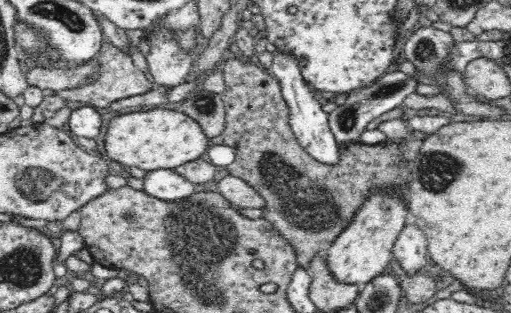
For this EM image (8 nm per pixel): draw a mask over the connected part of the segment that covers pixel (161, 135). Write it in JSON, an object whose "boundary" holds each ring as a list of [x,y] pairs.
{"boundary":[[[155,107],[113,117],[105,133],[105,151],[113,161],[127,167],[139,167],[143,171],[174,170],[184,163],[205,157],[209,140],[201,125],[185,113]]]}

